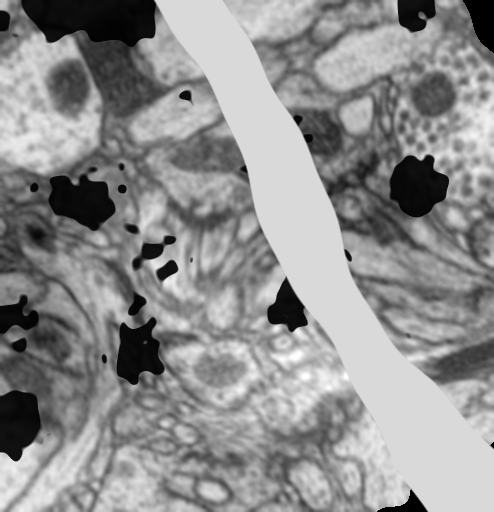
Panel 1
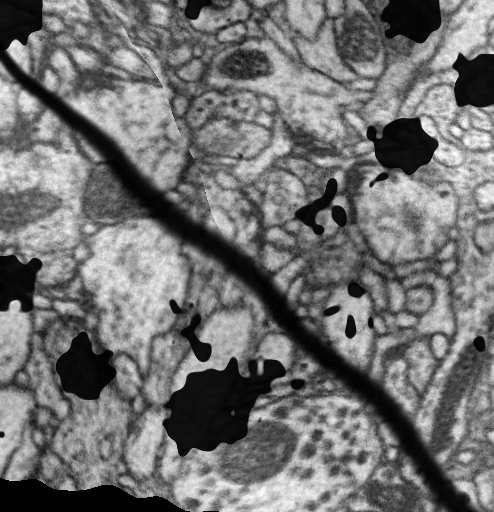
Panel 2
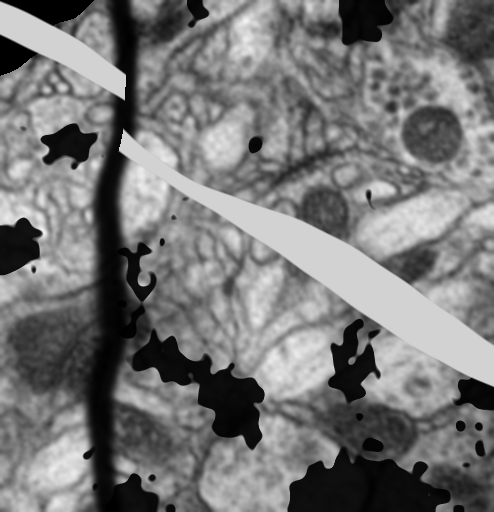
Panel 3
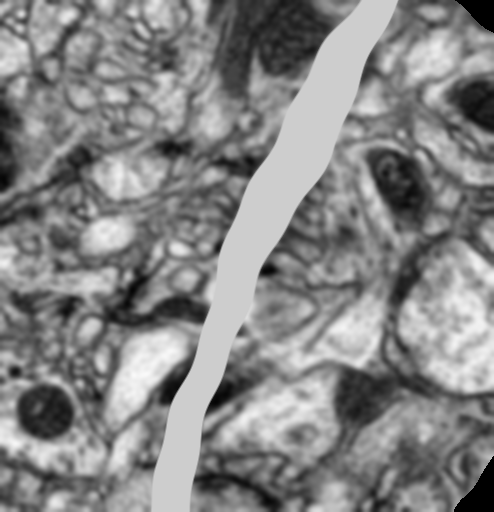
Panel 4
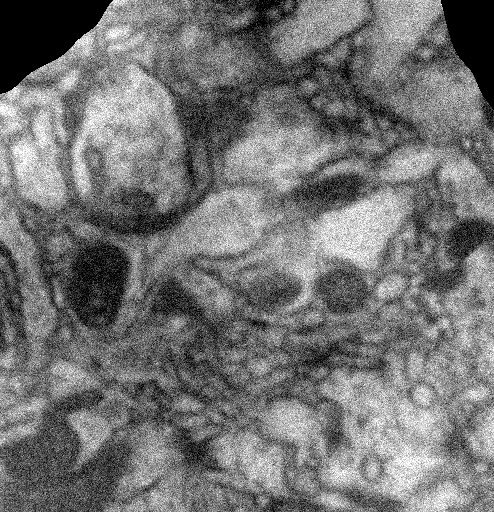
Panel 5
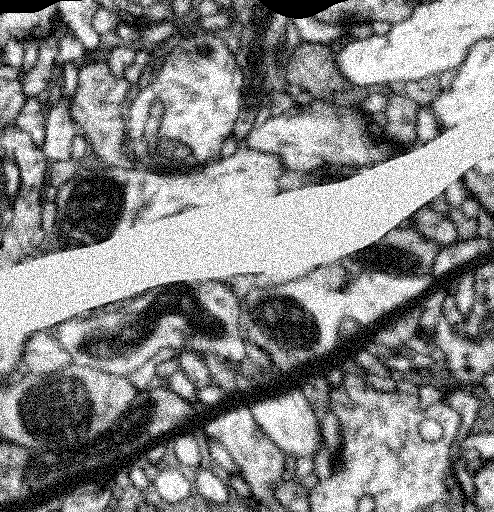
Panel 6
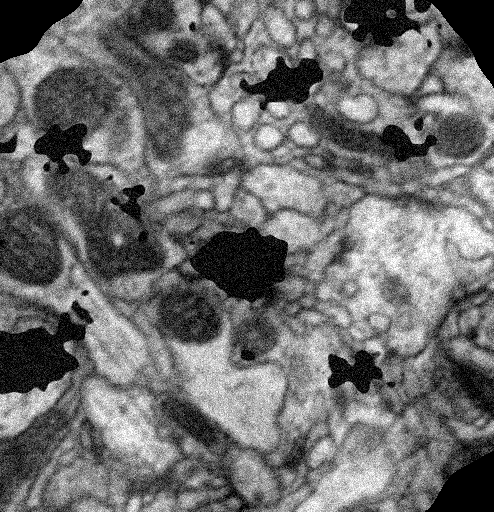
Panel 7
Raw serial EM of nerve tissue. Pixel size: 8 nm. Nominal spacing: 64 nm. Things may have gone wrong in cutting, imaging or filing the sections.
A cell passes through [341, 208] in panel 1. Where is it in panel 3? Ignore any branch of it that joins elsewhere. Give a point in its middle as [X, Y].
[255, 40]

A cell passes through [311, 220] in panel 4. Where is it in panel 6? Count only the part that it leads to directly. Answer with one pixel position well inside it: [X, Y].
[192, 365]

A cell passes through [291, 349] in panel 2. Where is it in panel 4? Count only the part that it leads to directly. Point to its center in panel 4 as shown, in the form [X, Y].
[103, 358]

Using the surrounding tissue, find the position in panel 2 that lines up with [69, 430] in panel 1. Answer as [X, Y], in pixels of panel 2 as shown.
[434, 41]

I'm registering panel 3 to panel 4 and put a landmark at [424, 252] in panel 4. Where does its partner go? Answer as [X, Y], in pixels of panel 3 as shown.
[209, 452]

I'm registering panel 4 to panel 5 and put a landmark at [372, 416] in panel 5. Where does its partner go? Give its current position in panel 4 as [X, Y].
[50, 279]

